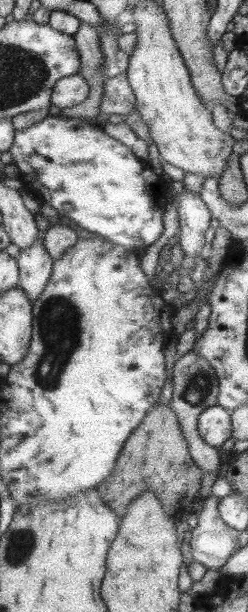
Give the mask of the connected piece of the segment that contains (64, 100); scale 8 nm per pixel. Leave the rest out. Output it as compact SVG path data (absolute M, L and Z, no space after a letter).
M78 72L64 76L54 82L49 96L50 104L61 109L78 105L86 99L88 87L88 84Z

